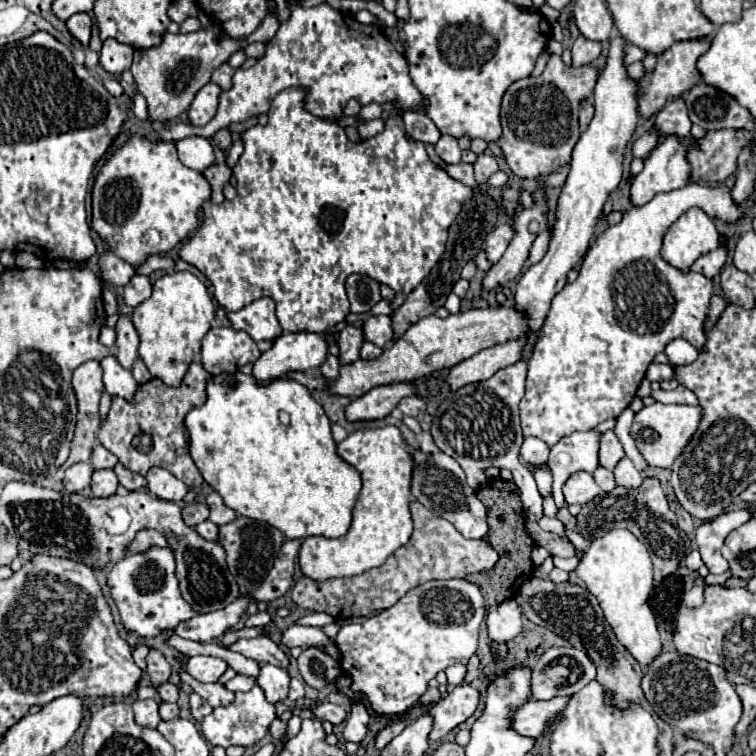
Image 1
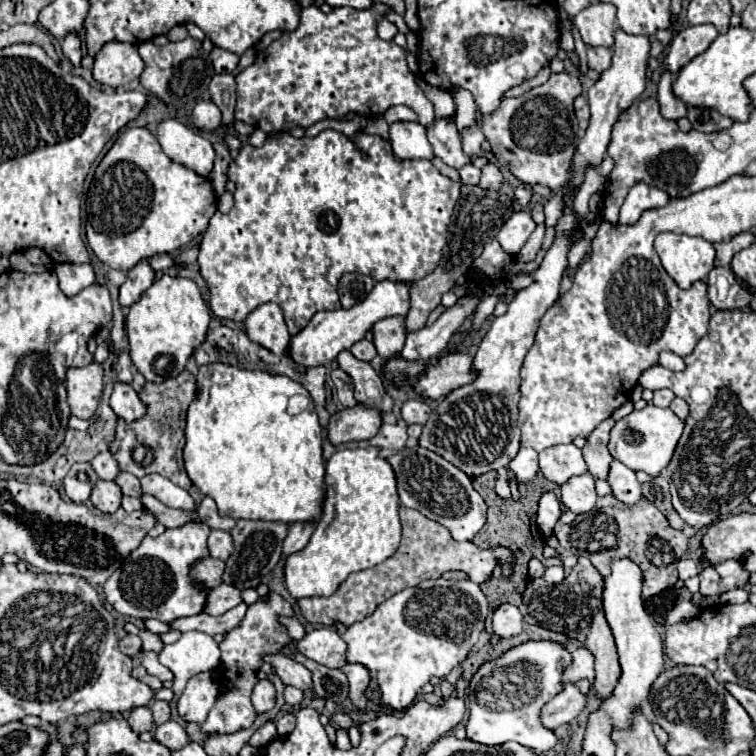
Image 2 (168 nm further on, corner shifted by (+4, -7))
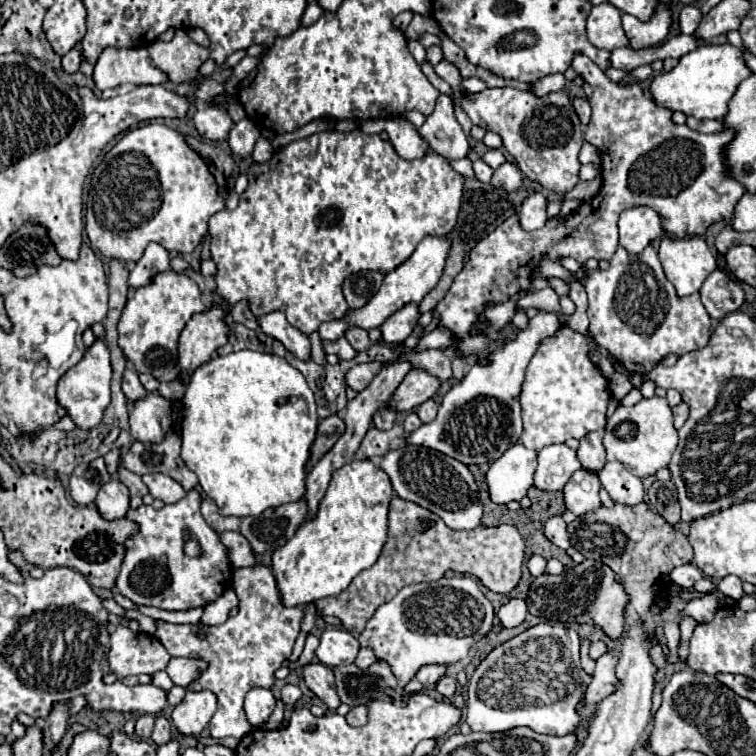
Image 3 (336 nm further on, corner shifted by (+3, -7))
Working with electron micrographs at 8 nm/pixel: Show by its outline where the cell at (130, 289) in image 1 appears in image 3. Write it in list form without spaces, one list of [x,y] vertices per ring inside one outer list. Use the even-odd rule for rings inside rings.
[[[149,243],[143,257],[135,263],[131,275],[129,275],[129,285],[133,289],[149,285],[151,277],[155,273],[167,271],[169,269],[169,253],[167,249],[163,249],[159,243]]]

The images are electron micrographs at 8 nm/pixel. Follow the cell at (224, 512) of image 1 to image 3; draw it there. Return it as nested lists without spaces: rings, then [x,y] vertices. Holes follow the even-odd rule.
[[[205,497],[203,505],[201,505],[201,513],[205,517],[205,521],[217,531],[217,533],[223,533],[223,531],[239,531],[239,523],[241,519],[239,517],[225,517],[219,513],[215,501],[211,501],[209,497]]]

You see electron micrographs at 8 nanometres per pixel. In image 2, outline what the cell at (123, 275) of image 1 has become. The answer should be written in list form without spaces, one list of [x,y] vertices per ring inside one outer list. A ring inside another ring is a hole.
[[[158,253],[158,255],[154,255],[154,257],[150,257],[150,267],[154,269],[154,271],[162,271],[162,269],[168,269],[168,267],[172,267],[174,263],[172,263],[172,257],[168,255],[168,253]]]

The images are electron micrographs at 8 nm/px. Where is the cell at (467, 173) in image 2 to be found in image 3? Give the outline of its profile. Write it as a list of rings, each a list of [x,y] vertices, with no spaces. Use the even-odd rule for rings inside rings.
[[[477,159],[475,163],[473,163],[473,169],[475,169],[475,175],[477,175],[477,179],[479,181],[491,181],[491,177],[493,177],[493,169],[483,161],[483,159]]]

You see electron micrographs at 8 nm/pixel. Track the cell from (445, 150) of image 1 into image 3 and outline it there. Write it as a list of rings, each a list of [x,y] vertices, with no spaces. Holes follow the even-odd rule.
[[[439,95],[435,111],[417,131],[431,149],[447,159],[463,159],[469,153],[467,137],[453,113],[453,99],[449,95]]]

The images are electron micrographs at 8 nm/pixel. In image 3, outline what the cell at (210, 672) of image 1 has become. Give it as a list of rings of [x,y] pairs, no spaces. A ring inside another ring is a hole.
[[[199,691],[199,693],[187,693],[183,701],[173,709],[173,725],[181,735],[197,737],[211,721],[213,713],[217,709],[217,699],[211,691]]]

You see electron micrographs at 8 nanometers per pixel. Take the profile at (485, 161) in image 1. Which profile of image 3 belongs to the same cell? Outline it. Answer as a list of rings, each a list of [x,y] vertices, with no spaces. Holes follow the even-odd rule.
[[[507,161],[507,163],[503,163],[501,167],[495,169],[493,179],[491,179],[491,185],[499,187],[499,189],[505,189],[505,191],[517,191],[521,187],[523,179],[525,179],[525,175],[517,167],[517,163]]]

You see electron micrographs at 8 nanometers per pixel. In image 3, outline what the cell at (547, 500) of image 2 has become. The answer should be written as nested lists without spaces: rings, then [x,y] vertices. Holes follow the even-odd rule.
[[[557,515],[557,517],[551,517],[547,523],[545,523],[545,537],[555,543],[557,547],[561,549],[569,549],[569,535],[567,535],[567,523]]]

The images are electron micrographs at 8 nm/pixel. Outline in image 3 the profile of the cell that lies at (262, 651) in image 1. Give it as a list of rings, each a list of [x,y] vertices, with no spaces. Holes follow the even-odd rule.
[[[309,663],[303,667],[303,679],[307,687],[329,707],[337,709],[341,705],[339,695],[335,691],[335,677],[333,669],[323,663]]]

